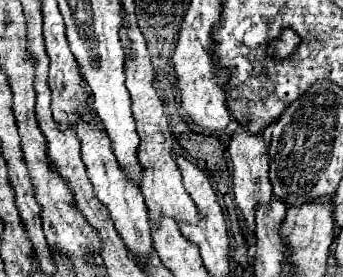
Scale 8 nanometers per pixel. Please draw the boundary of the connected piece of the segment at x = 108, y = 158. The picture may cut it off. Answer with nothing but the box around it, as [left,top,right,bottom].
[77,117,153,259]

